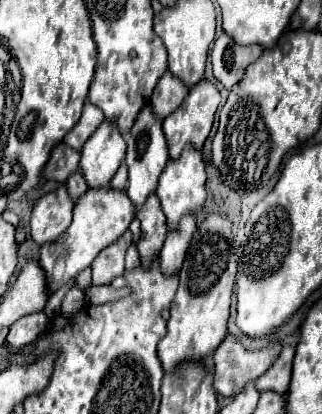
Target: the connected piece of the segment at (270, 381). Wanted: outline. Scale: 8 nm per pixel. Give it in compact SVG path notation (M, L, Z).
M288 337L284 341L282 353L280 357L274 361L274 365L256 379L256 389L262 391L278 391L278 393L286 393L288 385L290 385L290 375L292 375L292 359L294 359L294 351L296 351L296 339Z

